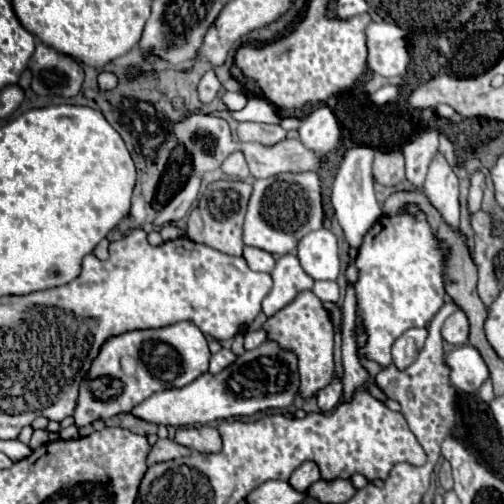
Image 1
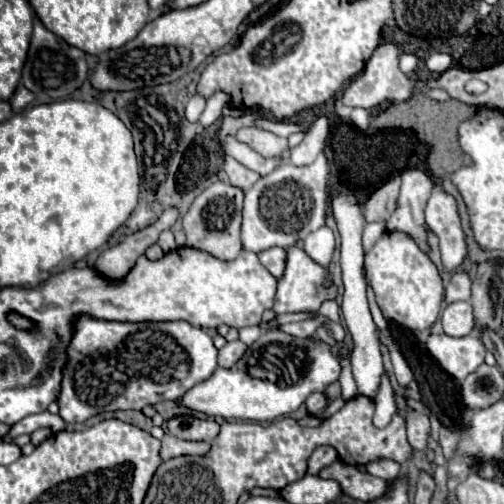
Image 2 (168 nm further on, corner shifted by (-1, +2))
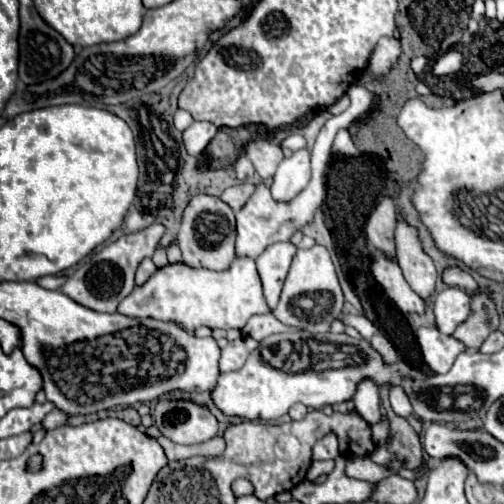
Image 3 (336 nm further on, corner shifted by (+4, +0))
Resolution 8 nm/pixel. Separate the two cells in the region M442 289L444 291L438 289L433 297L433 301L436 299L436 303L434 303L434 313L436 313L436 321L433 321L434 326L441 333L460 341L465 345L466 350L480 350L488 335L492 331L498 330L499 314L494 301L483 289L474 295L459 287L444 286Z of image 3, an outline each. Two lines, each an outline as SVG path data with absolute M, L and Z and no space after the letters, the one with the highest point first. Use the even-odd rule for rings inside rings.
M444 286L442 289L444 291L438 289L433 297L433 301L436 299L436 321L433 324L441 333L451 336L456 327L470 316L472 296L459 287Z
M483 289L471 296L470 316L456 327L451 336L465 345L466 350L480 350L488 335L498 330L499 314L494 301Z

